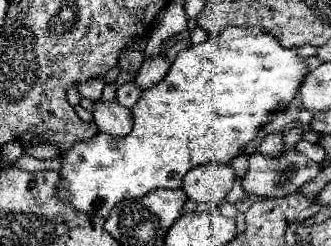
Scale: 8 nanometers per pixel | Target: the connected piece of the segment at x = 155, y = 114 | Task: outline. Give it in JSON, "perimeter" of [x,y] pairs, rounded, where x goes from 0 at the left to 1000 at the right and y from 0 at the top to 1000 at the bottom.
{"perimeter":[[[686,110],[662,150],[619,159],[535,224],[505,313],[468,354],[432,370],[420,419],[402,435],[402,533],[378,557],[335,557],[293,541],[281,565],[227,581],[190,630],[184,736],[172,793],[208,817],[227,850],[329,882],[353,817],[414,809],[462,768],[535,768],[553,711],[613,663],[692,663],[740,614],[776,533],[813,500],[813,467],[855,451],[897,386],[897,362],[934,305],[927,248],[891,191],[855,191],[837,150],[776,110]]]}

